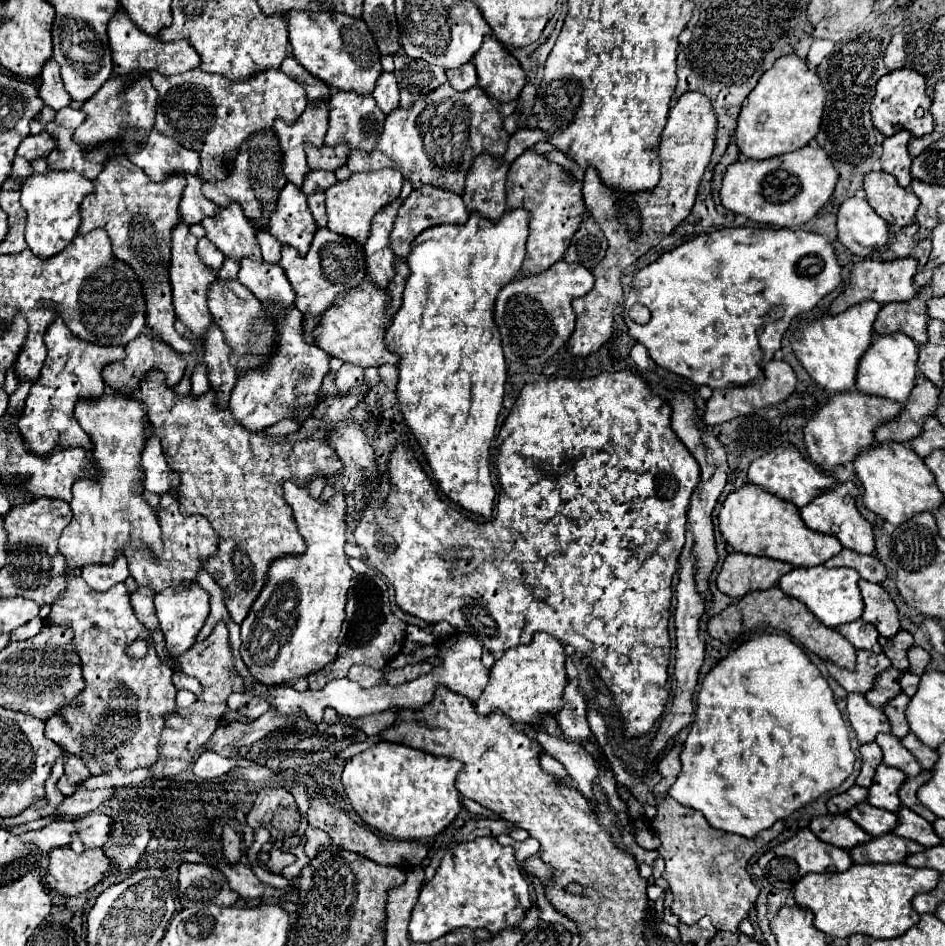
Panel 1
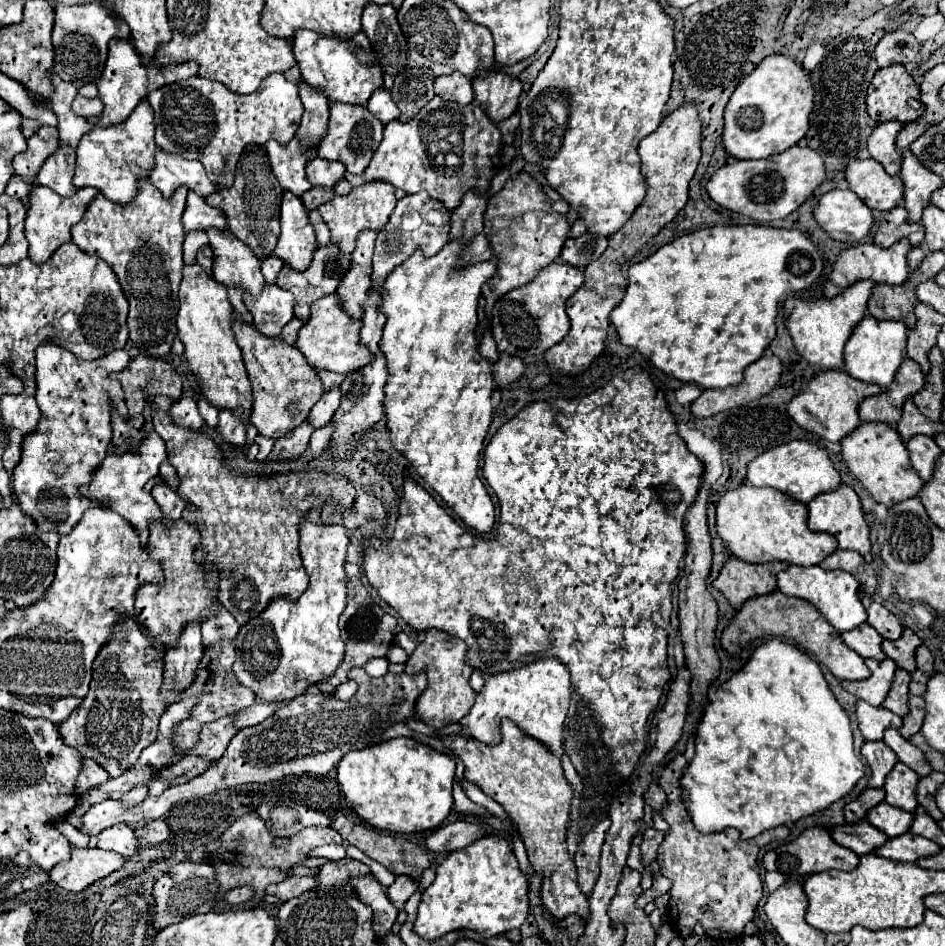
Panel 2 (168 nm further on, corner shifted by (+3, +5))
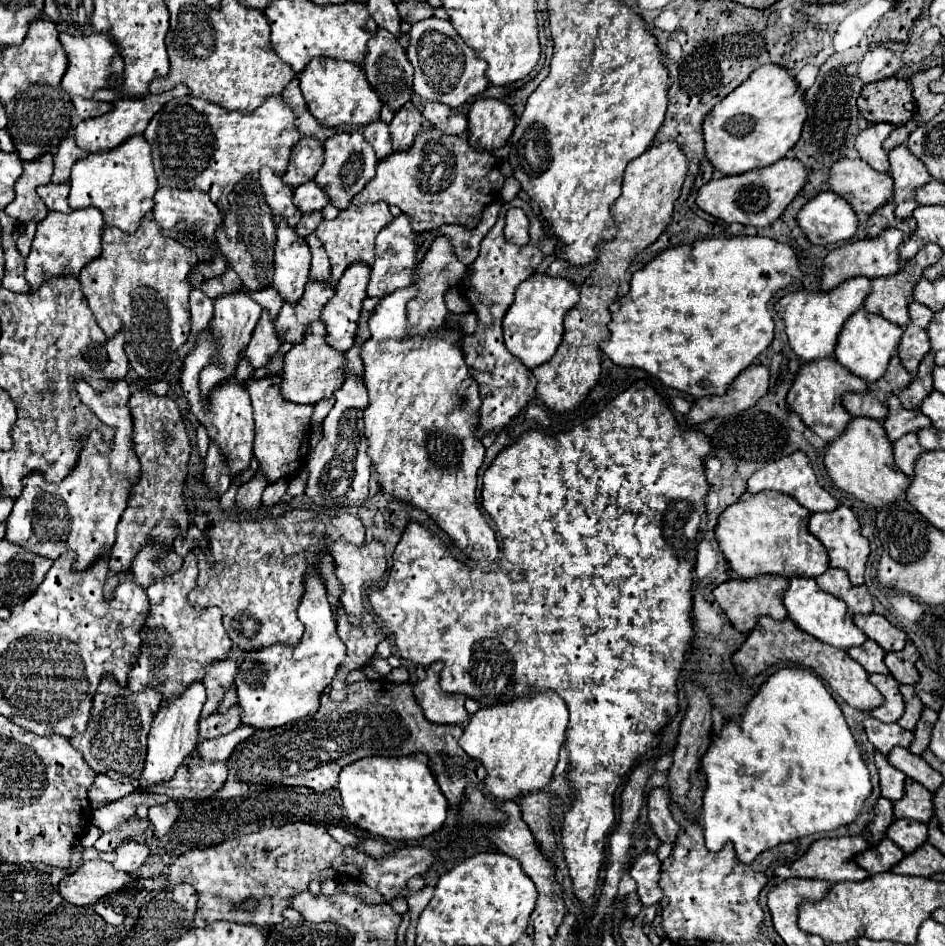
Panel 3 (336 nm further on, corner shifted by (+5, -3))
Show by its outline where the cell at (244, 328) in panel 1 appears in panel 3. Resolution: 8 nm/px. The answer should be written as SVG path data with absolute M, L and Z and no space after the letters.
M268 376L262 380L248 380L248 392L254 406L254 424L256 424L256 438L254 438L254 458L260 464L260 470L268 484L278 480L294 478L306 464L306 456L310 454L310 434L312 424L310 416L314 406L302 406L286 402L280 394L280 376Z

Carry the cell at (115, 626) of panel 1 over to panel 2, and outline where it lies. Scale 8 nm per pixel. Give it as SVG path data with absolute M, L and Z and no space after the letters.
M122 618L112 626L112 636L100 648L92 668L88 696L60 722L58 732L64 744L94 760L110 776L120 776L122 770L136 764L140 752L158 736L158 720L166 710L166 702L160 698L164 684L162 656L152 650L134 620Z

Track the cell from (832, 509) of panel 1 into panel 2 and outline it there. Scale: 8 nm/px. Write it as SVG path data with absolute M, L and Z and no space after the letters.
M840 484L836 490L822 492L818 494L810 504L808 504L808 528L816 532L828 532L836 536L838 548L848 548L860 552L868 562L872 560L870 556L870 528L864 520L862 504L858 494L852 490L852 486Z

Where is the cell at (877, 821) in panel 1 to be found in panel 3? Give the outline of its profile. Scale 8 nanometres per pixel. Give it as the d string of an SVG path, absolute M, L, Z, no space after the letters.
M894 820L894 824L888 828L888 838L906 854L912 854L926 842L928 826L918 820Z

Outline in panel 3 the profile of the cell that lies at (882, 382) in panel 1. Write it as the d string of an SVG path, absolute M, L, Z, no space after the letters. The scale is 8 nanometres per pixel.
M860 308L850 316L850 322L846 322L846 326L842 328L834 358L842 366L848 366L850 372L864 378L868 384L872 384L886 372L886 366L888 366L890 358L896 354L900 336L902 336L902 328L888 322L880 314L870 314L864 308Z

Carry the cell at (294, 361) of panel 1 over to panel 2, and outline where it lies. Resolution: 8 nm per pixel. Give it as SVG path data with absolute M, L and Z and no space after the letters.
M230 408L220 410L220 422L218 422L218 432L224 436L226 442L244 446L246 444L246 432L250 428L250 418L236 414Z

